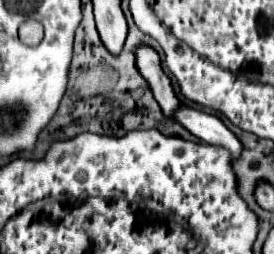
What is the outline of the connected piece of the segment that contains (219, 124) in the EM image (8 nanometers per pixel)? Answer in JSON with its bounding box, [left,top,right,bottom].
[175,105,243,161]

